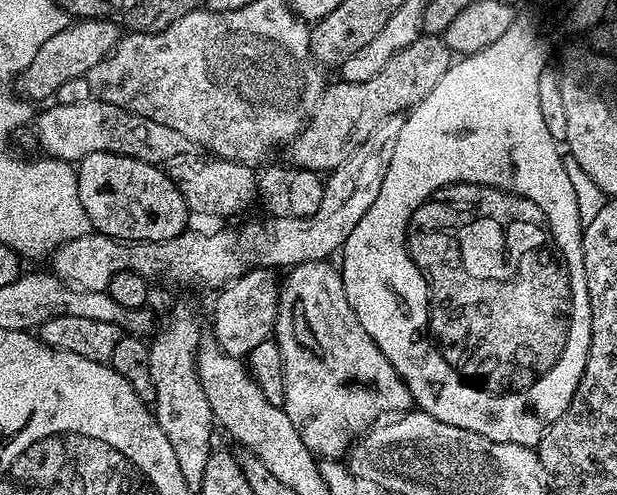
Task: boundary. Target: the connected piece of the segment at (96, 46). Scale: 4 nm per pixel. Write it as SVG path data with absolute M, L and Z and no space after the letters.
M107 18L72 21L66 29L62 29L62 33L54 33L54 37L50 37L50 41L45 41L42 49L34 53L34 61L30 61L28 68L18 76L19 94L28 101L51 100L58 85L85 78L88 71L102 57L109 55L122 38L121 28L119 26L116 28L114 24L108 22Z

